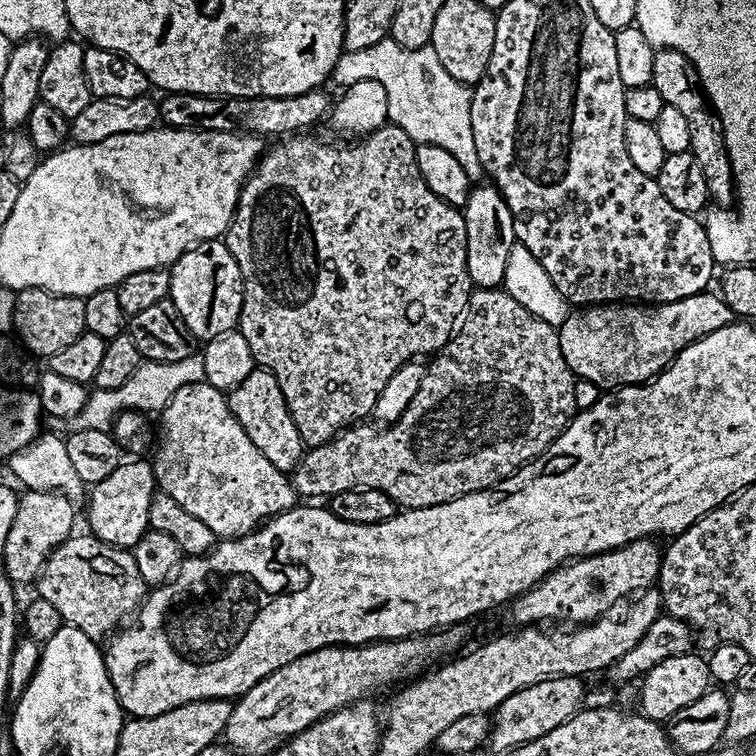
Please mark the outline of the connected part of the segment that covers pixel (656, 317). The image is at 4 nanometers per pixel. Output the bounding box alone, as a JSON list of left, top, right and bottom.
[558,290,733,390]

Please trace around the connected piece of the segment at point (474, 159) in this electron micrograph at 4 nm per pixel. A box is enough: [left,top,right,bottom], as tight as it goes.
[331,39,484,182]

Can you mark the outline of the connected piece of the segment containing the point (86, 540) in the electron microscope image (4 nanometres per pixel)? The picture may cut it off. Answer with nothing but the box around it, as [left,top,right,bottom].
[34,534,146,642]

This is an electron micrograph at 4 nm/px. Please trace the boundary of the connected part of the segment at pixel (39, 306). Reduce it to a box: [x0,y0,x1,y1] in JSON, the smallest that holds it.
[12,288,86,358]

